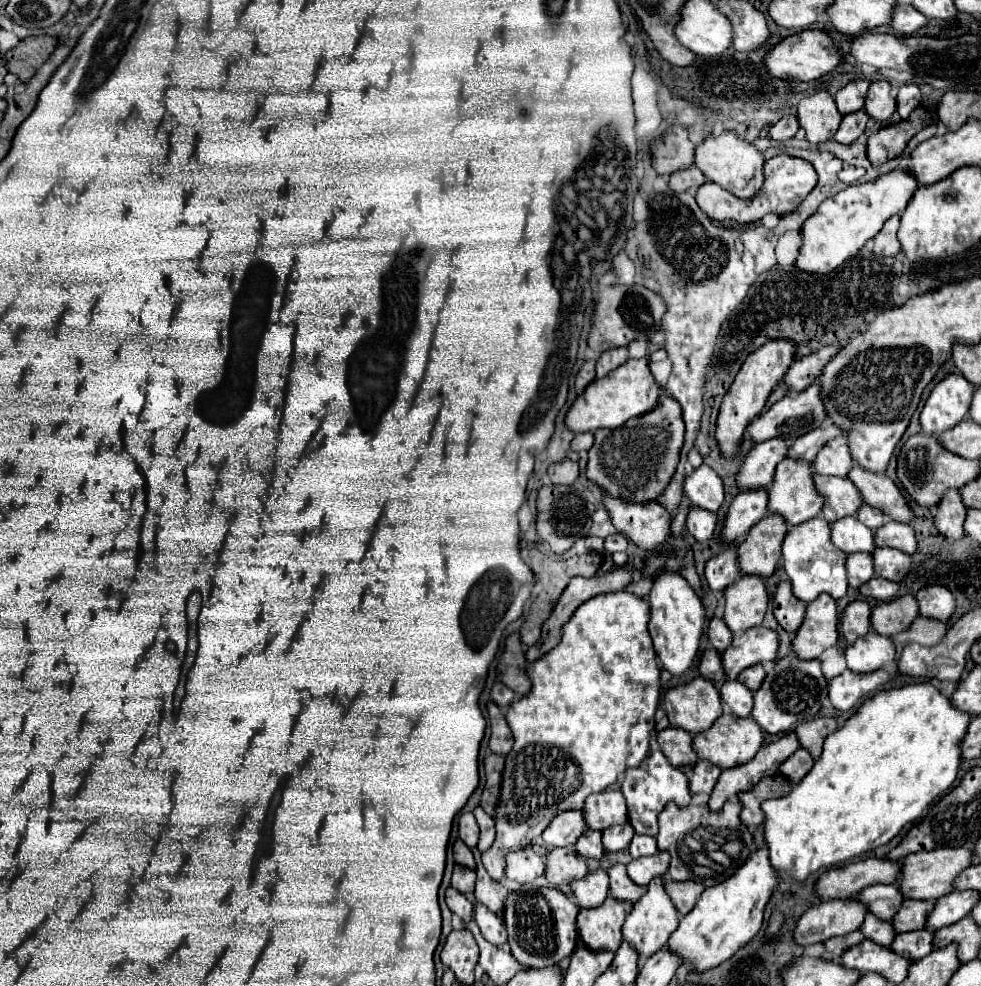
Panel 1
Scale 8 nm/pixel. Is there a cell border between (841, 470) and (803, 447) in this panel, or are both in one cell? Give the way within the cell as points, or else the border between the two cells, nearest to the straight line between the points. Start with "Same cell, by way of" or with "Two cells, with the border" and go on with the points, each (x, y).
Two cells, with the border (812, 462), (815, 460), (817, 453), (820, 452), (821, 447), (823, 447), (825, 443), (828, 443), (835, 437), (842, 436)

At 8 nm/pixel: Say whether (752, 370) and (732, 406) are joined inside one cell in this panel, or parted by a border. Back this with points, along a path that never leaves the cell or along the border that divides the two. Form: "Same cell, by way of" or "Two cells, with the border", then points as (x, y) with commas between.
Same cell, by way of (728, 403)

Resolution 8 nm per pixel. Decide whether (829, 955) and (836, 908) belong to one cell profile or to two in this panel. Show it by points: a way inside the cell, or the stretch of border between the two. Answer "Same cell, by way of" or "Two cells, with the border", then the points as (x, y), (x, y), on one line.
Two cells, with the border (823, 944), (825, 941), (831, 939), (831, 937), (848, 935), (853, 931), (859, 930)

